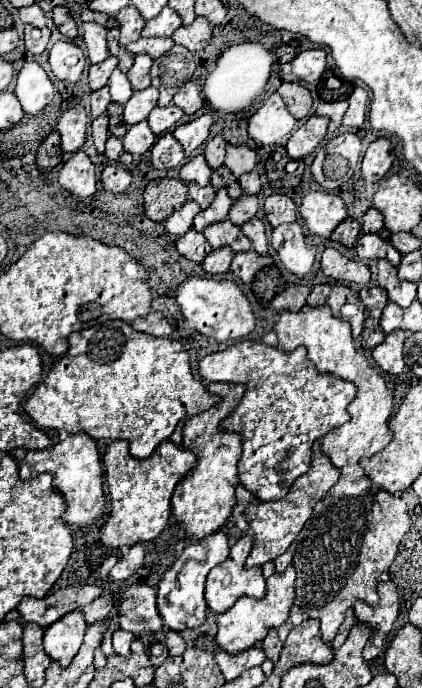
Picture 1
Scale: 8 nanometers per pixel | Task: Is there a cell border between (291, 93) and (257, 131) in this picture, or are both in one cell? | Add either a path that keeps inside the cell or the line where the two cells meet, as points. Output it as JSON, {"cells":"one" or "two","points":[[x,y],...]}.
{"cells":"two","points":[[277,92],[279,93],[279,96],[281,96],[281,98],[283,99],[283,102],[285,103],[287,110],[298,121]]}

